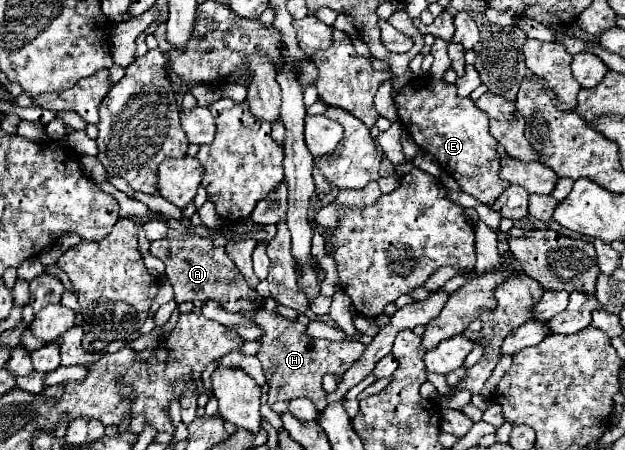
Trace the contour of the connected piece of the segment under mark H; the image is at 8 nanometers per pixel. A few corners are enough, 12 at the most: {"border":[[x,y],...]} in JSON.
{"border":[[259,310],[255,354],[267,404],[309,398],[323,410],[325,374],[343,376],[357,340],[311,338],[309,318]]}

